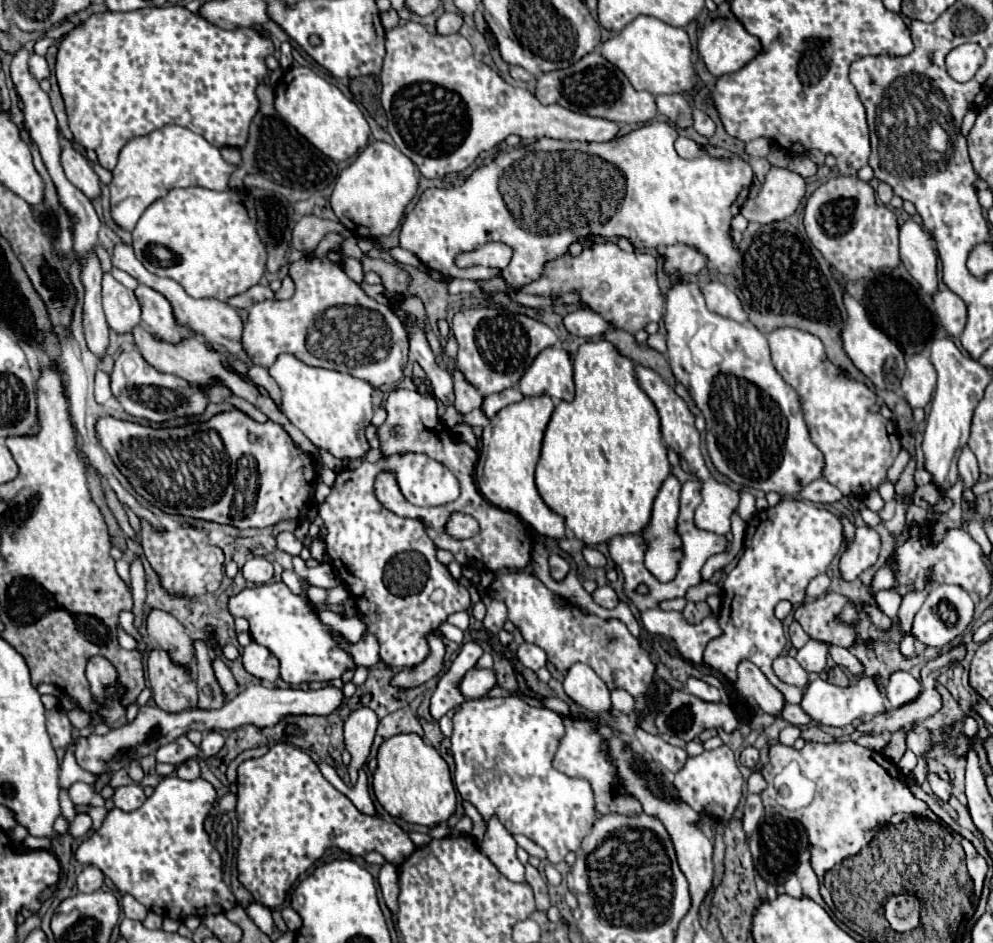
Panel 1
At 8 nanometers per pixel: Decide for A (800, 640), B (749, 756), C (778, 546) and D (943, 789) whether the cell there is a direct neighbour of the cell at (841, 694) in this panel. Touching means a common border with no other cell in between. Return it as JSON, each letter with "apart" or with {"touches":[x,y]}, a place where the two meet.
{"A":"apart","B":"apart","C":{"touches":[803,696]},"D":"apart"}

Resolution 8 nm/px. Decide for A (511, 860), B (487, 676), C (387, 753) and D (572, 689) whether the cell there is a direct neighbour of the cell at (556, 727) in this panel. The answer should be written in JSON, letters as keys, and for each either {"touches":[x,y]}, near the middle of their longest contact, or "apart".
{"A":{"touches":[501,824]},"B":{"touches":[476,699]},"C":{"touches":[453,785]},"D":"apart"}

